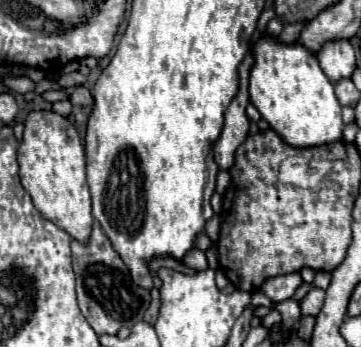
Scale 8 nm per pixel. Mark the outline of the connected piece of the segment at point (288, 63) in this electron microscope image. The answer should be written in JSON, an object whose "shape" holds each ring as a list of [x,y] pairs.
{"shape":[[[263,33],[259,41],[253,43],[253,67],[249,73],[249,97],[257,107],[261,117],[293,147],[313,147],[331,141],[339,141],[343,137],[343,121],[341,121],[341,103],[335,97],[333,83],[319,67],[315,53],[303,47],[299,41],[281,43],[277,37]]]}

